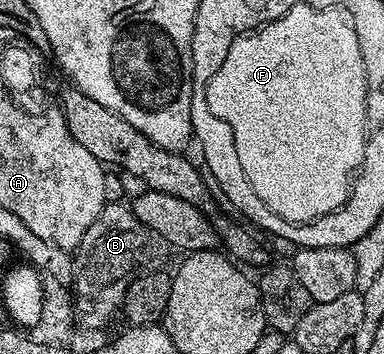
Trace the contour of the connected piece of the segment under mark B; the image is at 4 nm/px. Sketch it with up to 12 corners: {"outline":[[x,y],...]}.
{"outline":[[106,203],[72,256],[78,324],[105,329],[166,241]]}

